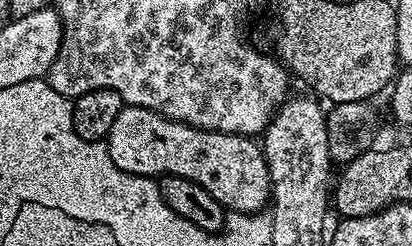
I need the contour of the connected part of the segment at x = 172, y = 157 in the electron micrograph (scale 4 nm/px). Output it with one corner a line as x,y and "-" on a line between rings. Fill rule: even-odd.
127,105
117,115
113,127
109,127
109,135
105,139
105,144
107,153
121,171
152,179
158,179
164,175
184,177
205,187
205,191
209,191
209,195
213,195
213,199
217,199
223,204
224,210
237,213
257,213
268,204
271,195
271,176
267,158
263,156
262,148
250,137
242,137
236,133
198,129
180,121
170,121
168,117
163,117
160,113
154,113
136,105

